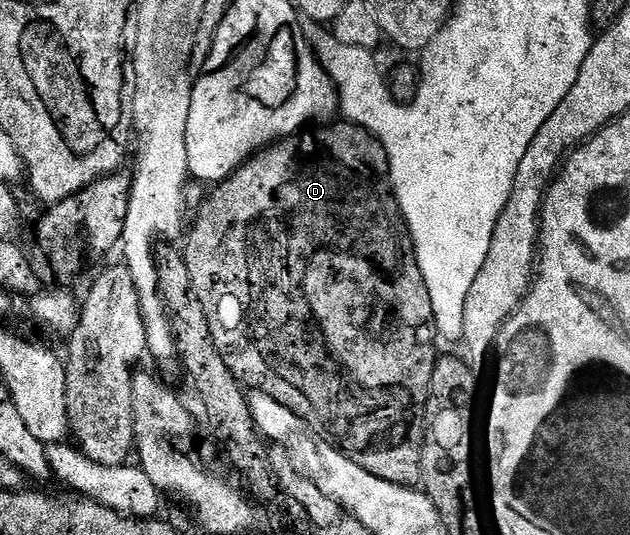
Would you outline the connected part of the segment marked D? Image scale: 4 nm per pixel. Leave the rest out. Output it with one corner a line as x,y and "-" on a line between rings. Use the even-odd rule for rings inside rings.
346,119
315,128
319,129
312,133
300,131
268,145
266,149
260,149
254,157
244,161
231,176
218,182
212,188
215,189
212,193
206,194
203,204
198,206
196,213
199,214
195,217
195,226
192,227
191,234
190,229
186,234
187,249
182,250
189,277
192,279
192,291
201,301
204,315
209,319
209,331
212,332
217,351
221,351
221,359
225,359
225,367
233,371
240,385
256,393
269,395
269,399
277,399
281,407
289,407
293,415
300,417
324,441
353,459
357,467
369,471
369,475
377,475
377,479
385,479
394,485
415,487
420,484
429,383
433,379
437,360
437,334
429,287
425,287
425,275
421,275
421,267
417,263
417,251
407,220
403,217
399,200
395,198
395,190
391,188
391,168
383,144
365,127
354,125
-
378,301
395,312
395,326
392,327
387,341
378,341
375,337
367,338
371,308

